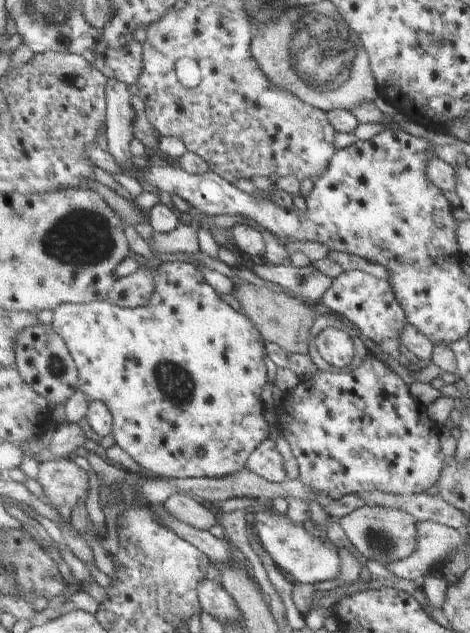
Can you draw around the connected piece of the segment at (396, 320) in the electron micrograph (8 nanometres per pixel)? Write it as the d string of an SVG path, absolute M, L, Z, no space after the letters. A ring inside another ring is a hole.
M361 270L343 272L341 276L333 279L331 288L327 290L325 296L316 305L319 310L327 311L338 316L343 316L353 323L353 327L371 340L373 344L378 344L381 340L395 340L401 334L401 328L406 322L405 313L398 304L394 296L394 289L388 281L376 278Z

